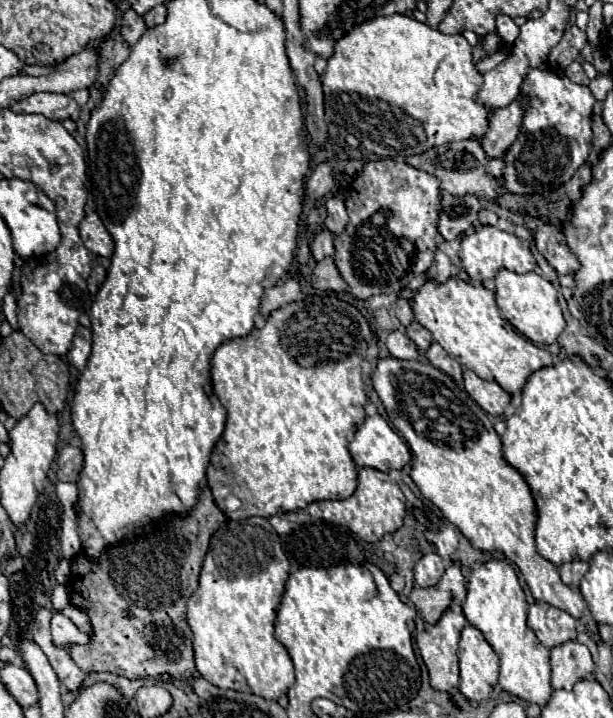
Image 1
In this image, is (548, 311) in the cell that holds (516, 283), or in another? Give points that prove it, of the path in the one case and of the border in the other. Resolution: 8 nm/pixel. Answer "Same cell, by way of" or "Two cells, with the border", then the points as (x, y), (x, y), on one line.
Same cell, by way of (519, 296)

